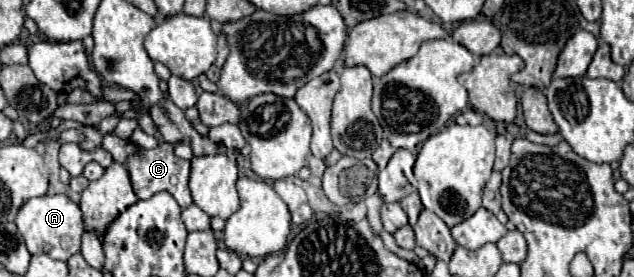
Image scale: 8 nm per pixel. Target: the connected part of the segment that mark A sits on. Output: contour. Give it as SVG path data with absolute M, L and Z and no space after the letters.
M44 195L30 199L28 203L22 205L16 217L18 231L26 239L28 251L32 255L44 253L52 259L66 261L74 253L80 251L80 237L84 233L84 221L82 221L82 211L78 203L74 203L68 195Z

